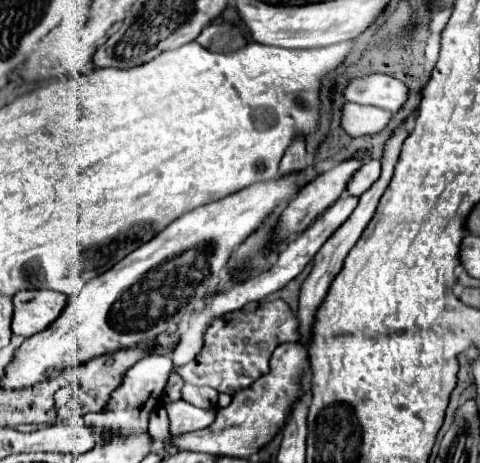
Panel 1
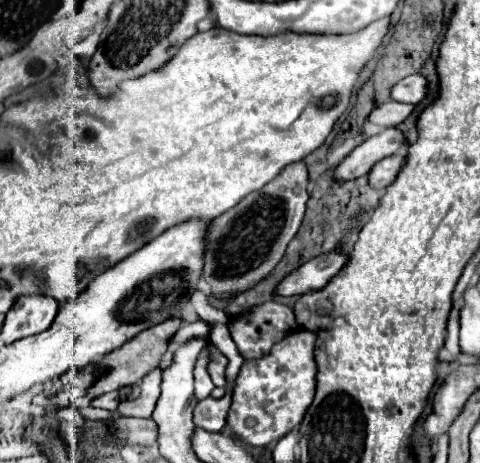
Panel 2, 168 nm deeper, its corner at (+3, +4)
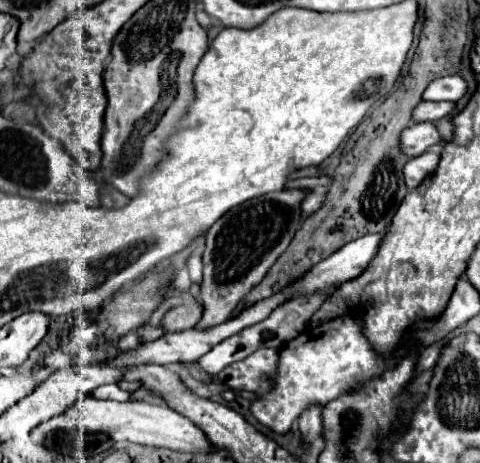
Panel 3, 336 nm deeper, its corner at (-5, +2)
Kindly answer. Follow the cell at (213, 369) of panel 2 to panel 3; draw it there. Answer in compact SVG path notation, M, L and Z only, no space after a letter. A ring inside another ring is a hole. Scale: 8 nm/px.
M260 348L248 358L226 366L216 378L232 390L248 390L248 392L268 390L268 382L264 378L274 376L277 362L276 349Z

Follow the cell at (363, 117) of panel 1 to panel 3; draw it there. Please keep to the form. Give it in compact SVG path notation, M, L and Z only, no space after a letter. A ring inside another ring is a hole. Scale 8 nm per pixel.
M420 102L412 110L414 122L434 122L448 116L454 108L454 102Z

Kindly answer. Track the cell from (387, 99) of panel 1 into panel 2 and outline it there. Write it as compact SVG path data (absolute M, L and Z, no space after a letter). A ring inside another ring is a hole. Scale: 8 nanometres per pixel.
M412 74L392 88L392 100L398 102L420 104L426 96L428 96L428 80L422 74Z

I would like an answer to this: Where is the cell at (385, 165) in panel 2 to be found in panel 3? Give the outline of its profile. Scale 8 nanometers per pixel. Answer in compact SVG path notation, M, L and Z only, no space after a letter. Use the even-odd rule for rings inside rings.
M424 152L416 158L410 158L404 166L404 184L408 188L414 188L416 184L420 184L424 180L424 176L428 176L428 172L432 172L436 168L440 154L438 152Z

